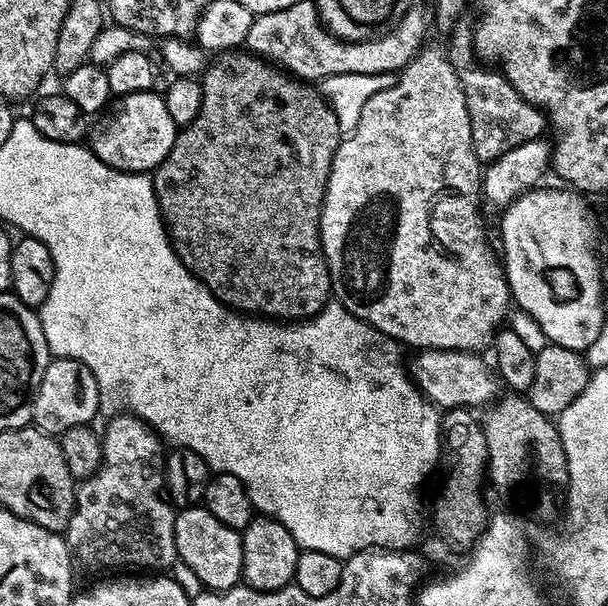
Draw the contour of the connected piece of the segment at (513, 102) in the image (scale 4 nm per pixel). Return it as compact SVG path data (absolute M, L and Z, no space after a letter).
M466 18L459 19L458 23L450 29L448 39L450 39L450 44L448 43L450 61L455 70L457 70L458 77L462 83L464 98L470 115L470 125L472 126L472 142L479 161L489 162L495 160L504 154L508 154L508 150L512 150L522 143L539 139L543 135L542 131L547 131L548 128L546 113L532 102L524 99L512 86L512 82L508 82L508 78L502 71L495 70L493 67L479 61L474 50L474 29L471 21L469 19L466 21Z

